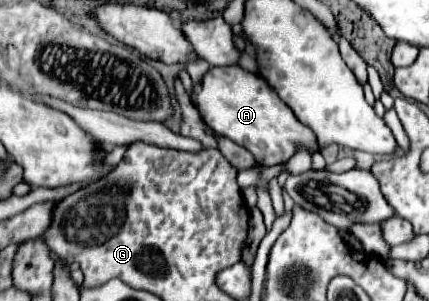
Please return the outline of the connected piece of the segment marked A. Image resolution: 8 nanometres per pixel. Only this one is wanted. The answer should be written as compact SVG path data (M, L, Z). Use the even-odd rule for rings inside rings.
M237 65L211 67L201 77L201 81L193 85L189 99L197 107L205 125L251 151L253 157L265 167L289 161L293 157L295 143L315 143L313 133L303 123L297 123L297 117L281 99L277 99L277 93L267 87L259 75L249 73Z

